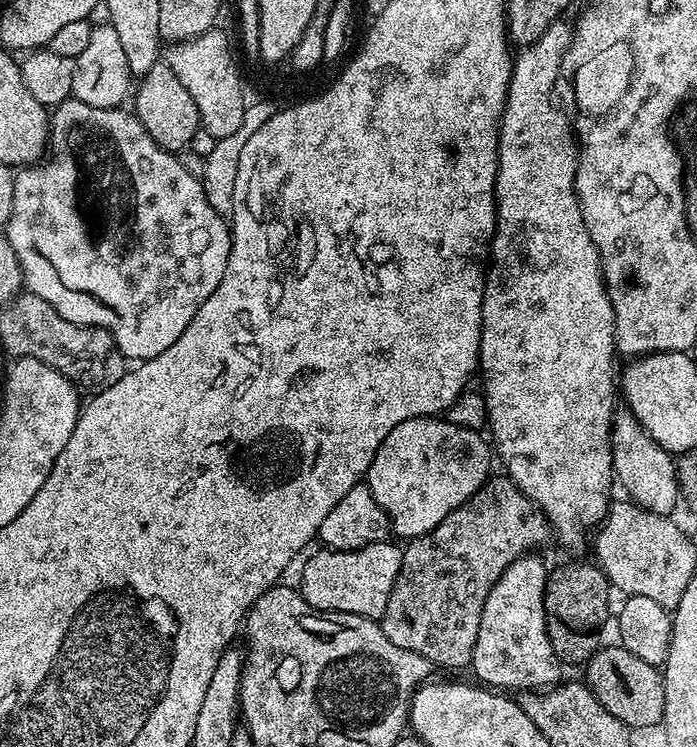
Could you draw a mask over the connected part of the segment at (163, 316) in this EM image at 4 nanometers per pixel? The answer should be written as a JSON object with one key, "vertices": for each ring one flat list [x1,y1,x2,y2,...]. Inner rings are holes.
{"vertices":[[69,98,62,101,61,104,55,105,55,115,56,112,60,115,60,144,53,143,51,145,50,155,47,158,41,159,35,164,21,167,19,171,15,173,14,210,10,210,10,218,6,225,6,231,10,246,14,246,14,254,18,254,18,262,20,263,20,269,24,275,23,287,27,289,27,291,33,292,38,298,42,298,46,302,50,302,50,306,54,306,54,310,58,310,58,314,62,314,62,318,66,318,70,322,85,324,86,326,98,326,102,330,106,330,114,338,114,342,118,346,120,353,124,355,125,361,139,362,154,358,158,354,162,354,162,350,174,346,174,342,178,342,178,338,182,338,182,330,186,330,186,326,190,326,194,314,198,314,198,306,202,306,202,302,206,302,206,298,210,298,210,294,214,294,214,290,218,290,218,282,222,282,222,274,226,274,226,262,230,258,232,234,229,221,216,213,214,206,210,206,210,202,204,193,201,177,199,175,192,176,191,170,180,161,181,157,179,155,170,153,165,148,159,148,154,142,154,138,150,138,150,134,146,134,146,130,142,126,140,119,131,111,124,111,125,109,123,107,99,108,98,106,86,106,86,102,75,98]]}

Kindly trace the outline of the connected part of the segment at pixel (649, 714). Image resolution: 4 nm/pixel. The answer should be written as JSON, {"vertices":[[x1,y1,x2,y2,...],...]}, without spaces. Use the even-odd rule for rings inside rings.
{"vertices":[[623,646,601,648,588,659,583,679,589,690,606,706,606,710,620,719,629,729,654,726,664,719,664,677,661,669,650,662,642,662]]}

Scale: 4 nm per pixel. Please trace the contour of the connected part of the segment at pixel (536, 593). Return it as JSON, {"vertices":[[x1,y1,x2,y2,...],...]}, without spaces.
{"vertices":[[539,555,519,556,504,571,502,578,494,582,482,610,470,672,477,676,475,679,481,685,493,690,547,690,562,680,562,664,550,646,548,615,544,609,544,591,550,568,536,556]]}

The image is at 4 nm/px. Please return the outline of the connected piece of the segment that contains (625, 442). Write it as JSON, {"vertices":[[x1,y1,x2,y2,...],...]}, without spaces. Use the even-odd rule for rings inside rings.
{"vertices":[[620,406,612,414,612,470,617,485,624,487,623,495,639,507,656,515,671,517,676,503,681,503,680,481,676,479,677,461,634,418,627,406]]}

